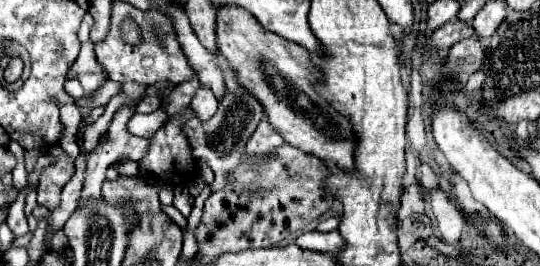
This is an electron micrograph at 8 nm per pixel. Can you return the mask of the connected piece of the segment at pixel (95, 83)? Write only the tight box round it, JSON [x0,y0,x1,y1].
[69,42,107,97]

